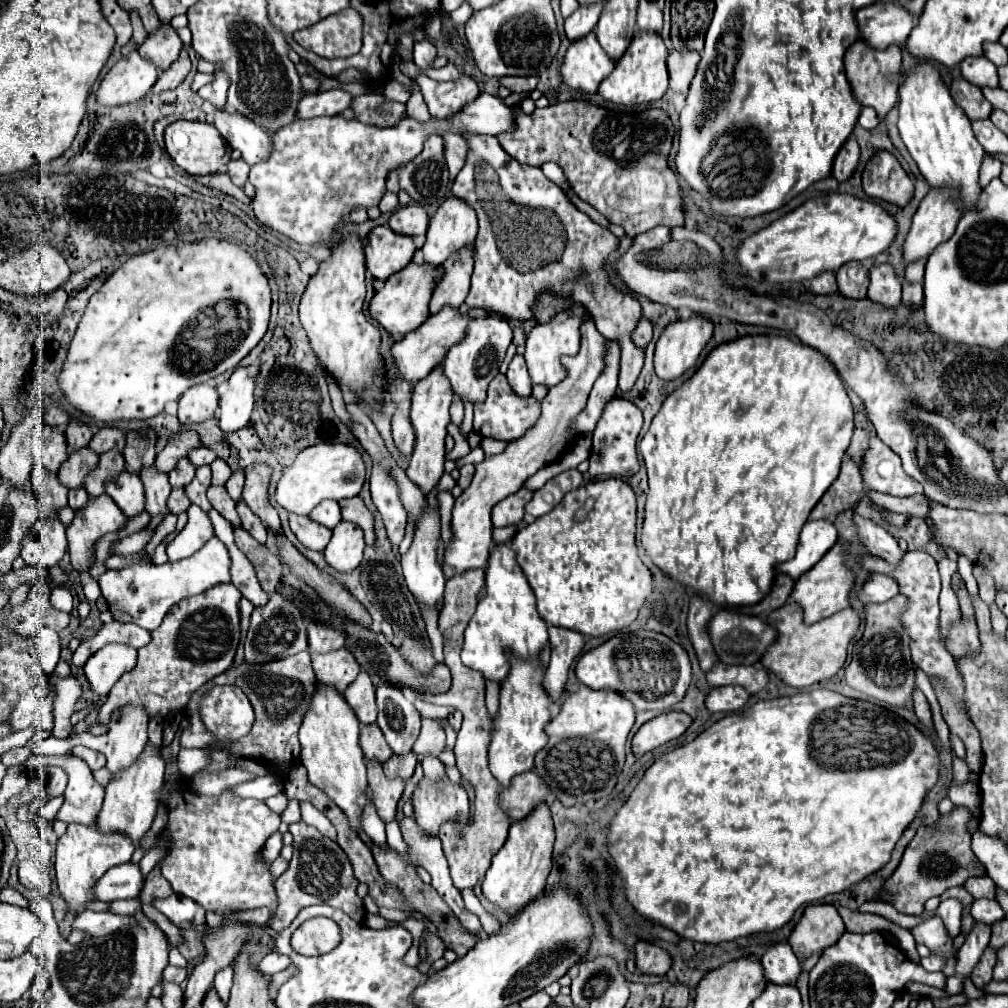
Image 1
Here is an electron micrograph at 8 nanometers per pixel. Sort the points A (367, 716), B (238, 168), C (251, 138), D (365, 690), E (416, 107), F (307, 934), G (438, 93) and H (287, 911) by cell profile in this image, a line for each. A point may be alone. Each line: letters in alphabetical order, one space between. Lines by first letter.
A D
B
C
E
F
G
H

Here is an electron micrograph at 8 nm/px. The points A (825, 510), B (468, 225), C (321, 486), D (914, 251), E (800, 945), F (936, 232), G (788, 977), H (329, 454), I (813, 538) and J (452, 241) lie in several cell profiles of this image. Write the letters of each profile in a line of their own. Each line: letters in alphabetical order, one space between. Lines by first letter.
A
B J
C H
D F
E
G
I

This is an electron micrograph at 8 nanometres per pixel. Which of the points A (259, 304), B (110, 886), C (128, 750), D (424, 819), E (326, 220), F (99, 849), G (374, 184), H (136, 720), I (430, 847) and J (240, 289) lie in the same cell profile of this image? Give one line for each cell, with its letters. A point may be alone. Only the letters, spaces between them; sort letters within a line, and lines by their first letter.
A J
B
C H
D
E G
F
I

